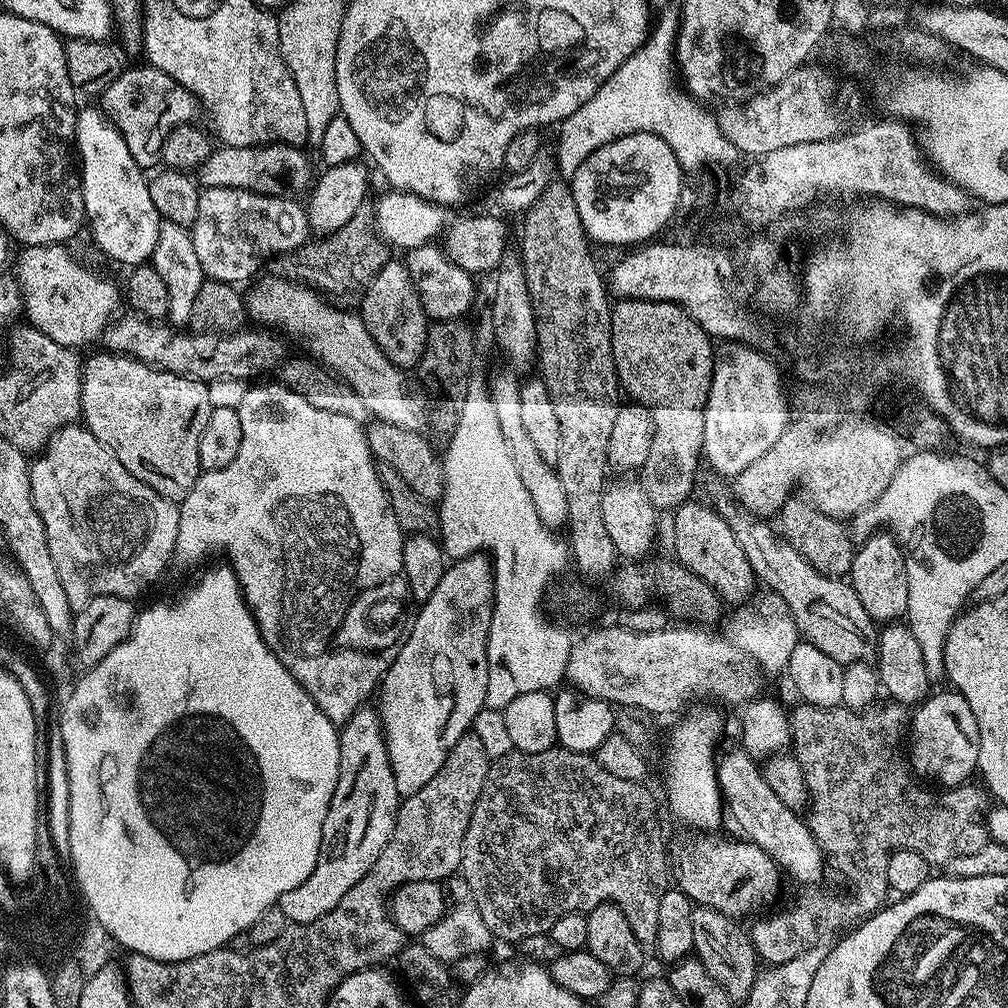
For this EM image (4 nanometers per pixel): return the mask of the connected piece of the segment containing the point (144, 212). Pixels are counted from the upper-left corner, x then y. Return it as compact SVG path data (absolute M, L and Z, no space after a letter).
M81 107L76 113L76 142L80 189L84 203L84 219L87 231L92 231L92 240L112 260L120 264L135 266L151 261L154 246L158 244L158 230L162 223L154 202L150 202L148 180L136 167L134 158L128 154L128 147L118 129L106 126L106 117L99 107Z

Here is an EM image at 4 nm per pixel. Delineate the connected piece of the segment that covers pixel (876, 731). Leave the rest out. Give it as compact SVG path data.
M877 702L868 705L867 708L859 710L854 708L819 708L813 704L797 703L796 709L791 709L790 723L792 726L792 743L791 751L794 753L796 760L802 766L806 786L808 787L808 802L810 811L806 816L806 823L812 829L813 835L816 836L816 841L821 850L824 851L824 859L829 865L832 864L848 879L848 896L835 896L832 892L816 892L820 890L804 890L800 897L793 902L789 908L784 908L781 912L776 912L773 916L761 915L756 925L751 925L750 935L752 937L752 945L756 951L757 957L765 965L775 965L780 963L790 962L791 959L798 958L802 953L807 952L811 948L819 945L821 942L827 941L827 936L835 937L837 934L843 933L845 930L851 929L853 926L860 923L861 920L868 919L875 912L880 911L885 903L884 895L889 895L890 889L886 882L886 862L891 858L892 853L905 848L906 850L914 850L914 854L922 854L922 858L926 858L929 866L936 864L948 864L951 860L960 860L963 856L976 856L984 847L989 847L990 837L988 835L988 814L986 811L986 803L984 804L984 796L986 792L983 787L975 788L972 782L965 782L955 786L944 786L940 792L931 792L928 788L923 788L921 781L918 779L915 772L912 771L912 766L909 757L900 749L900 743L905 743L906 729L910 724L910 712L903 704L895 702Z

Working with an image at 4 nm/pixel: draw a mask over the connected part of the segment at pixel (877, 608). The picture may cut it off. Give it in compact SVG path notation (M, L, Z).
M877 530L863 537L864 545L852 553L852 568L847 579L852 585L858 602L866 609L866 614L880 626L900 622L908 615L910 602L910 582L906 578L904 552L895 536L887 530Z

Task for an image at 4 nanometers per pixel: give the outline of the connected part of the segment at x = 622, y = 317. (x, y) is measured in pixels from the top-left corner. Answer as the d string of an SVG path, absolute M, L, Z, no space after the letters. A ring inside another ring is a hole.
M654 300L615 301L612 308L612 353L616 363L616 378L625 393L633 401L649 409L653 418L653 441L645 464L638 468L638 479L646 490L646 498L657 510L675 510L693 495L696 471L702 468L704 451L704 411L710 394L710 382L714 370L714 340L702 330L679 304Z

